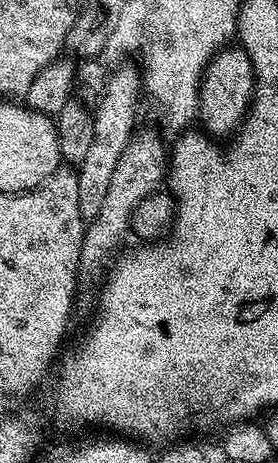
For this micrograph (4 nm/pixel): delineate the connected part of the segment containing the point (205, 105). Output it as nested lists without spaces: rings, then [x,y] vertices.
[[[228,46],[216,52],[215,57],[207,64],[207,69],[203,72],[203,80],[199,83],[197,116],[200,121],[203,119],[202,131],[215,138],[227,135],[230,137],[232,134],[238,133],[243,119],[247,117],[253,97],[255,97],[255,71],[246,50],[242,46]]]

